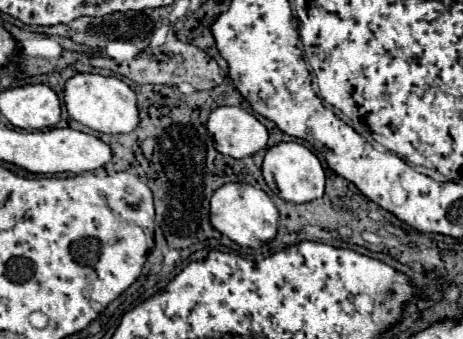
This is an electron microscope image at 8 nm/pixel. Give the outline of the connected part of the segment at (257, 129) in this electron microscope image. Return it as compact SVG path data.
M236 106L214 108L208 116L208 132L214 138L216 150L232 158L254 156L268 142L266 126Z

